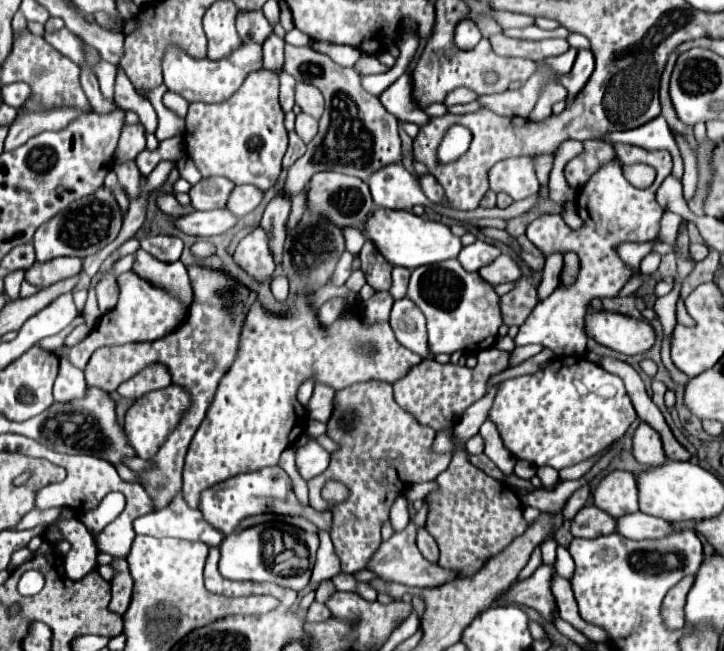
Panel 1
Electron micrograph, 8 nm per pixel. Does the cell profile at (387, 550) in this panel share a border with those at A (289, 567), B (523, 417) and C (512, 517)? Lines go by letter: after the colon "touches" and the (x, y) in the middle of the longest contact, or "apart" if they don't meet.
A: apart
B: apart
C: touches (427, 511)

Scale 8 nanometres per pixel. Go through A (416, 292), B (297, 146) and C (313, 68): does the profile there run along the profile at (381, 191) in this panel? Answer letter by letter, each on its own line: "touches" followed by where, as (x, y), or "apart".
A: apart
B: apart
C: touches (381, 168)

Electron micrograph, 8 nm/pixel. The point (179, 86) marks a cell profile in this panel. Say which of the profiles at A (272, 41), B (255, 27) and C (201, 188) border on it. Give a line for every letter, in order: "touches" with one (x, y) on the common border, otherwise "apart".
A: touches (262, 55)
B: touches (252, 41)
C: apart

